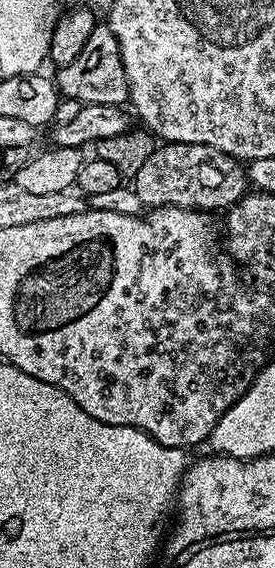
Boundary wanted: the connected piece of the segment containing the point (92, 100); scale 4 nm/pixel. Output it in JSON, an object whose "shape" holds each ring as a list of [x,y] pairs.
{"shape":[[[96,24],[89,44],[81,48],[81,56],[54,71],[53,81],[63,98],[72,98],[82,104],[109,104],[110,106],[128,105],[131,93],[129,80],[125,76],[125,64],[121,60],[121,44],[113,36],[110,25]]]}

